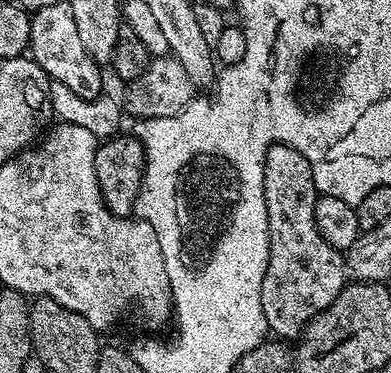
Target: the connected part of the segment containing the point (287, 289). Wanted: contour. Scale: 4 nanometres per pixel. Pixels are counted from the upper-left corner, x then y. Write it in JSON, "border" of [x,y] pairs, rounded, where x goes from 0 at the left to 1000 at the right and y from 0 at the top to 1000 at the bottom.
{"border":[[[729,386],[696,389],[675,426],[675,517],[691,692],[670,745],[670,842],[680,842],[698,903],[747,917],[777,887],[780,869],[864,799],[893,735],[882,689],[813,627],[803,595],[813,523],[806,466],[775,413]]]}

